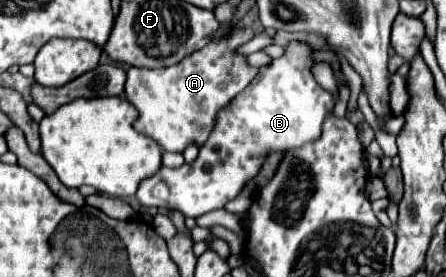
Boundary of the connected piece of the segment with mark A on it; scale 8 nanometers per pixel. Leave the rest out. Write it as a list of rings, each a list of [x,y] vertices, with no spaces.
[[[233,27],[219,41],[191,53],[191,57],[185,57],[177,65],[163,69],[131,67],[127,71],[123,95],[139,113],[133,123],[135,131],[153,137],[165,151],[183,153],[193,141],[203,145],[215,125],[215,113],[223,109],[223,105],[229,105],[229,101],[241,93],[257,73],[257,69],[247,67],[243,55],[235,53],[235,49],[251,37],[251,29]]]

